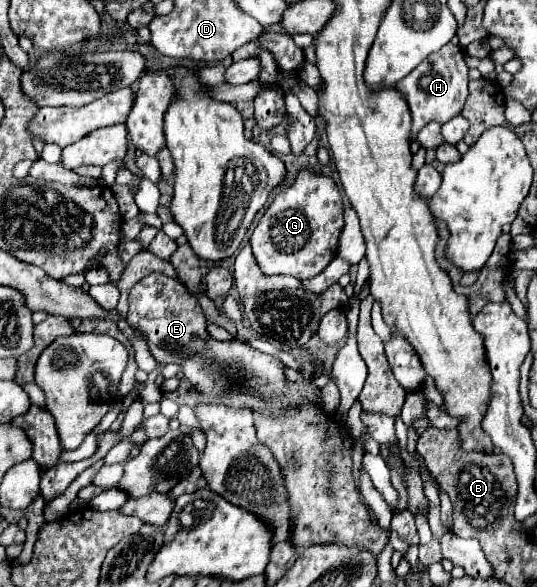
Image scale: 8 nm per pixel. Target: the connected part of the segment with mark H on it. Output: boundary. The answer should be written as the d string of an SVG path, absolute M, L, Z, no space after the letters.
M445 44L439 52L425 58L425 62L421 62L411 74L407 74L397 84L397 90L407 100L407 106L411 110L411 142L429 122L447 122L449 118L455 118L457 114L461 114L467 98L467 64L463 60L461 48L455 44Z

